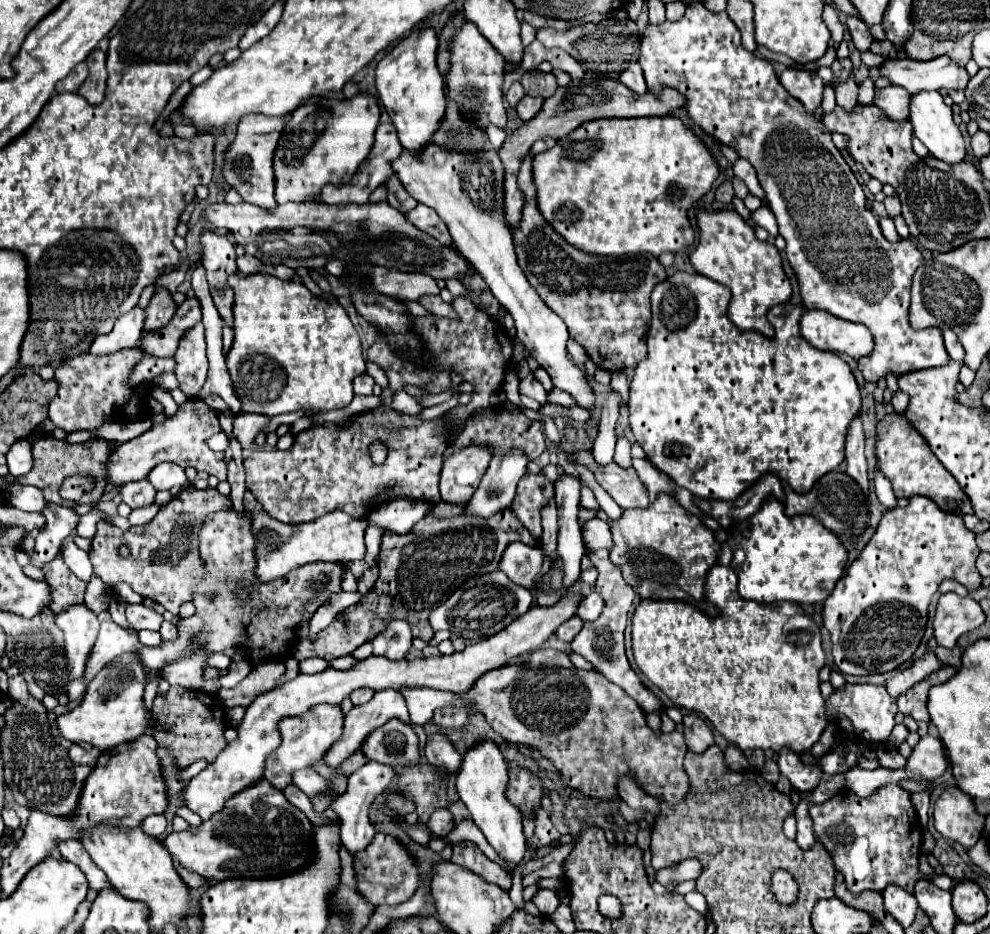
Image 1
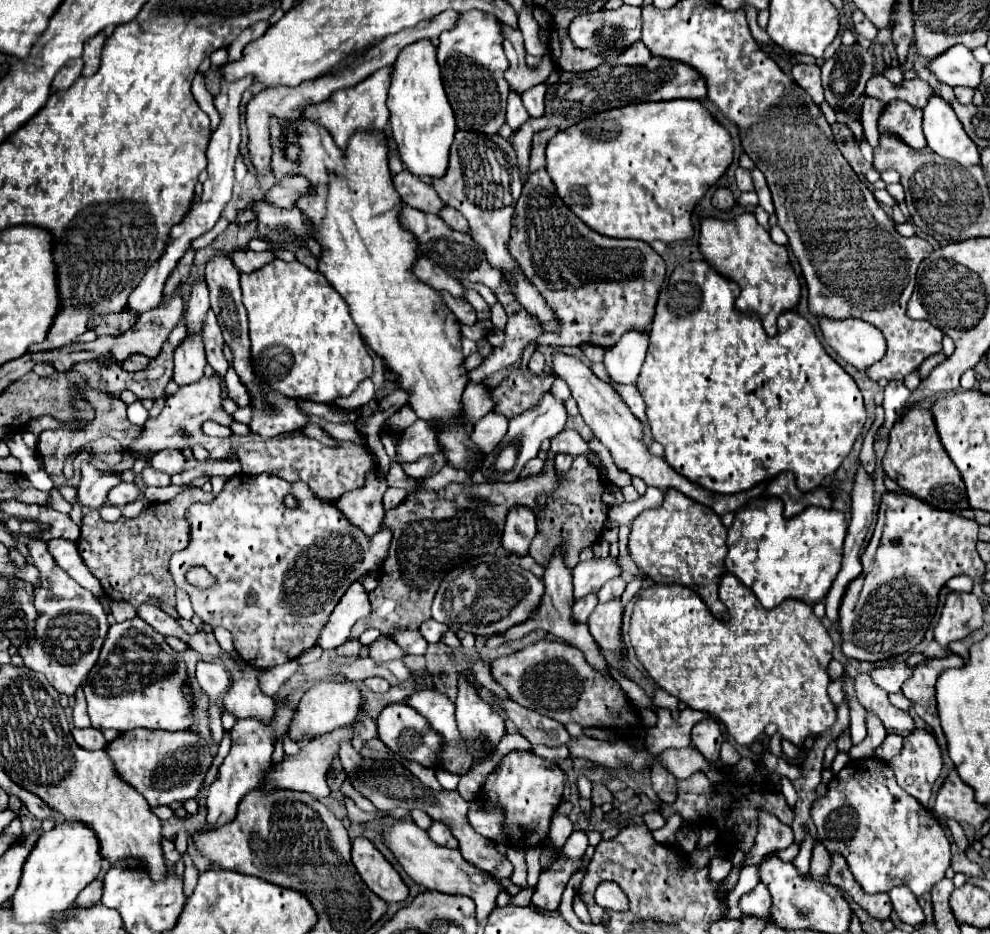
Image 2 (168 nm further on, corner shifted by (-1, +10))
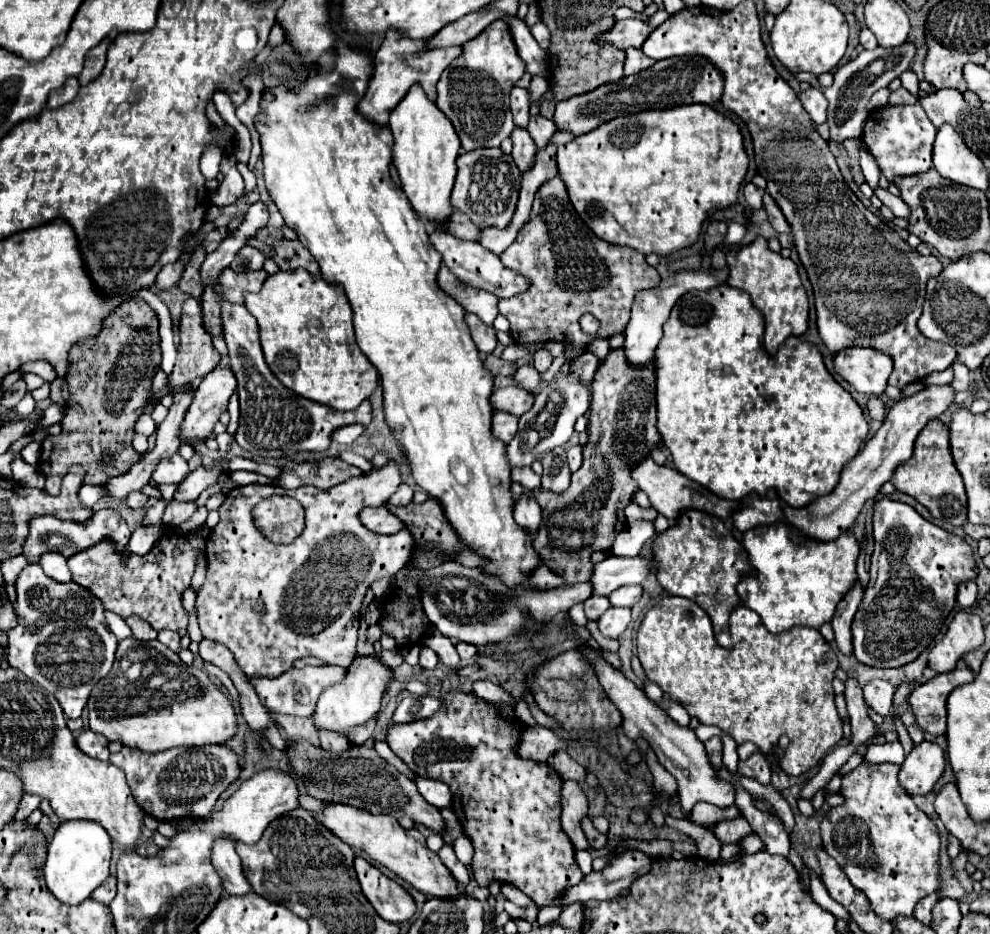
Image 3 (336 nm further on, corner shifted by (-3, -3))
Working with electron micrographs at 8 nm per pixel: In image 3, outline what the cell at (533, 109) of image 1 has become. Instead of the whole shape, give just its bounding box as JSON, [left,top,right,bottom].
[527,115,557,149]

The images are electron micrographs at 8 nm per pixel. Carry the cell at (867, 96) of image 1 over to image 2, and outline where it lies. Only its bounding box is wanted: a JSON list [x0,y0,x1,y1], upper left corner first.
[861,96,885,148]

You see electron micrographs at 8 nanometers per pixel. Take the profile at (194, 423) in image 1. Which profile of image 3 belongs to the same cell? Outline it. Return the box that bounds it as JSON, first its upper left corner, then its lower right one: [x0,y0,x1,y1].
[179,363,235,445]

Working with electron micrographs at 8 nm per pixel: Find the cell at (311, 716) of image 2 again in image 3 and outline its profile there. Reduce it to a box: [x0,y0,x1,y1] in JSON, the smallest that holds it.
[313,657,391,733]

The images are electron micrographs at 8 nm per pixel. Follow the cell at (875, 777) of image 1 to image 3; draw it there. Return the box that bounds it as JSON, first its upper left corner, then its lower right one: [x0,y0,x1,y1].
[899,741,945,795]

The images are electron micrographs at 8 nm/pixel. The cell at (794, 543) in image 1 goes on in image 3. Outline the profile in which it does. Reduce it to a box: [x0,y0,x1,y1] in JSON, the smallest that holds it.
[737,523,859,633]

